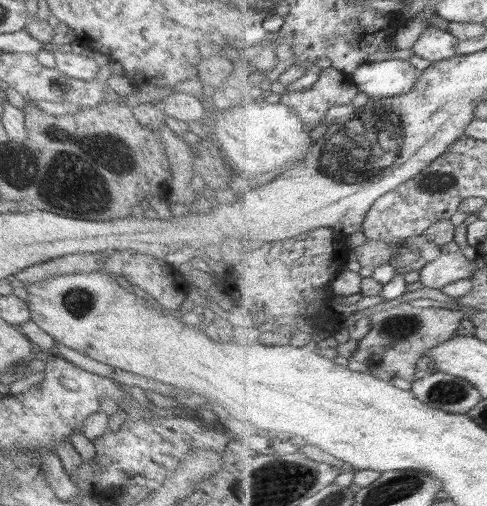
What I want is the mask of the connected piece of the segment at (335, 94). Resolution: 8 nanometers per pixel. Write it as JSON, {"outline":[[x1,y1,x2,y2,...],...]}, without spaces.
{"outline":[[301,64,292,65,286,72,280,75,277,85,277,91,275,97,286,106,294,109,304,121,306,132,318,128,318,126,324,124,324,118,328,114,328,110,332,106,338,106,344,104,351,104,352,100,356,98,356,94,361,90,354,84,352,75,346,74,340,70,336,70,334,67,329,66,323,69,318,82,314,84,312,88,307,88,302,92,294,92,285,90,285,88,292,82,296,82,305,73,305,68]]}

